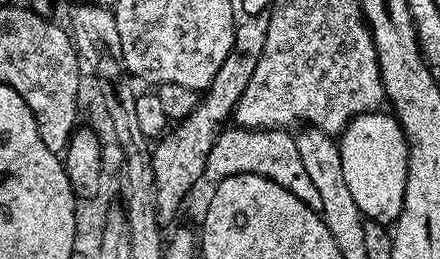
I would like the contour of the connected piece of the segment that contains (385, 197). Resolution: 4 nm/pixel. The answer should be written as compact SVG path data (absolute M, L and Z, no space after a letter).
M387 110L363 112L353 117L338 137L341 154L341 170L345 170L345 183L353 193L353 202L357 202L363 217L386 226L394 225L403 209L403 195L407 181L407 136L394 115Z

